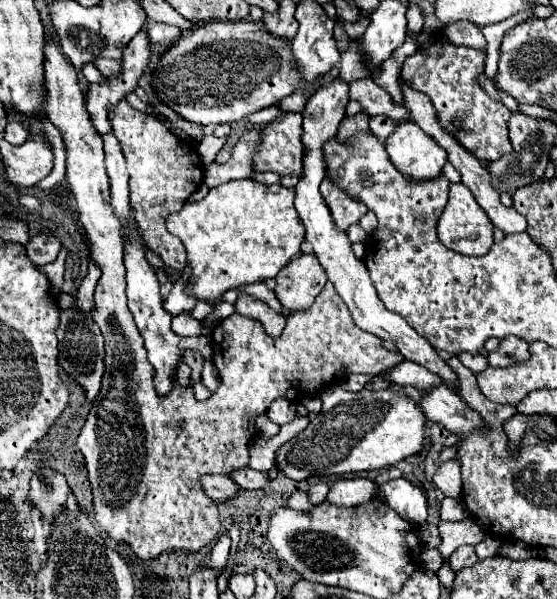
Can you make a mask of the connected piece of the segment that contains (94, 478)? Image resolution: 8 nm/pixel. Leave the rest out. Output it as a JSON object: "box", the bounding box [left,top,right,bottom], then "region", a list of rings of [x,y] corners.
{"box":[46,41,404,561],"region":[[[46,41],[46,117],[54,123],[56,129],[60,129],[62,133],[62,141],[64,141],[64,147],[66,147],[66,179],[70,183],[70,189],[72,189],[72,197],[76,199],[76,209],[80,213],[80,221],[82,225],[86,227],[86,233],[90,237],[90,243],[92,243],[92,257],[94,261],[98,261],[100,269],[102,269],[102,277],[96,285],[96,293],[94,293],[94,301],[96,301],[96,307],[94,307],[94,321],[98,323],[102,335],[104,335],[104,341],[106,341],[106,373],[102,377],[102,389],[96,397],[96,401],[92,403],[92,409],[86,417],[86,423],[82,427],[82,433],[78,437],[78,449],[82,451],[84,455],[84,461],[86,461],[86,471],[88,471],[88,481],[90,481],[90,487],[92,487],[92,511],[94,511],[94,521],[96,525],[100,525],[108,537],[112,541],[122,541],[122,543],[128,543],[134,551],[134,555],[142,561],[146,559],[156,559],[158,555],[166,553],[166,551],[172,551],[172,549],[184,549],[184,551],[200,551],[202,547],[206,547],[208,543],[212,543],[216,539],[216,535],[220,533],[220,517],[218,517],[218,507],[214,501],[210,501],[210,497],[206,497],[206,493],[202,493],[202,487],[198,485],[198,475],[210,475],[210,473],[222,473],[222,469],[242,469],[242,467],[248,467],[248,441],[252,441],[256,437],[256,417],[266,413],[270,403],[278,397],[286,397],[290,389],[294,389],[294,397],[296,399],[304,399],[308,397],[308,393],[312,391],[312,395],[316,395],[320,389],[324,389],[326,385],[334,383],[340,379],[340,375],[344,377],[346,371],[348,375],[350,373],[364,373],[364,375],[378,375],[380,371],[386,371],[388,367],[404,361],[404,357],[400,353],[390,353],[382,347],[382,341],[378,341],[374,335],[358,329],[358,325],[354,325],[354,319],[350,317],[350,311],[346,309],[346,303],[340,299],[340,295],[336,293],[336,289],[326,283],[322,293],[318,295],[318,299],[314,301],[314,305],[306,311],[298,311],[298,313],[290,313],[288,317],[288,323],[286,323],[286,329],[282,331],[280,337],[272,339],[266,335],[264,327],[260,321],[256,319],[248,319],[248,317],[242,317],[242,315],[230,315],[228,319],[220,321],[214,329],[214,333],[210,333],[210,341],[212,341],[212,349],[214,349],[214,359],[212,363],[216,365],[218,369],[218,377],[220,377],[220,385],[218,385],[218,395],[212,395],[210,399],[206,401],[196,401],[194,399],[194,393],[192,393],[192,387],[188,389],[182,389],[178,383],[174,383],[174,389],[168,397],[158,397],[154,387],[152,387],[152,375],[154,375],[154,369],[152,365],[148,363],[146,359],[146,349],[144,349],[144,341],[134,325],[134,319],[132,319],[132,313],[126,305],[126,267],[124,267],[124,249],[122,249],[122,225],[118,225],[118,219],[112,215],[114,211],[110,209],[110,181],[108,181],[108,175],[106,175],[106,167],[104,167],[104,151],[102,151],[102,137],[98,137],[98,133],[94,133],[94,127],[90,125],[90,117],[86,117],[86,107],[82,105],[82,89],[78,87],[78,75],[76,75],[76,69],[70,61],[66,61],[66,57],[62,57],[62,51],[58,49],[56,43],[52,41]]]}

